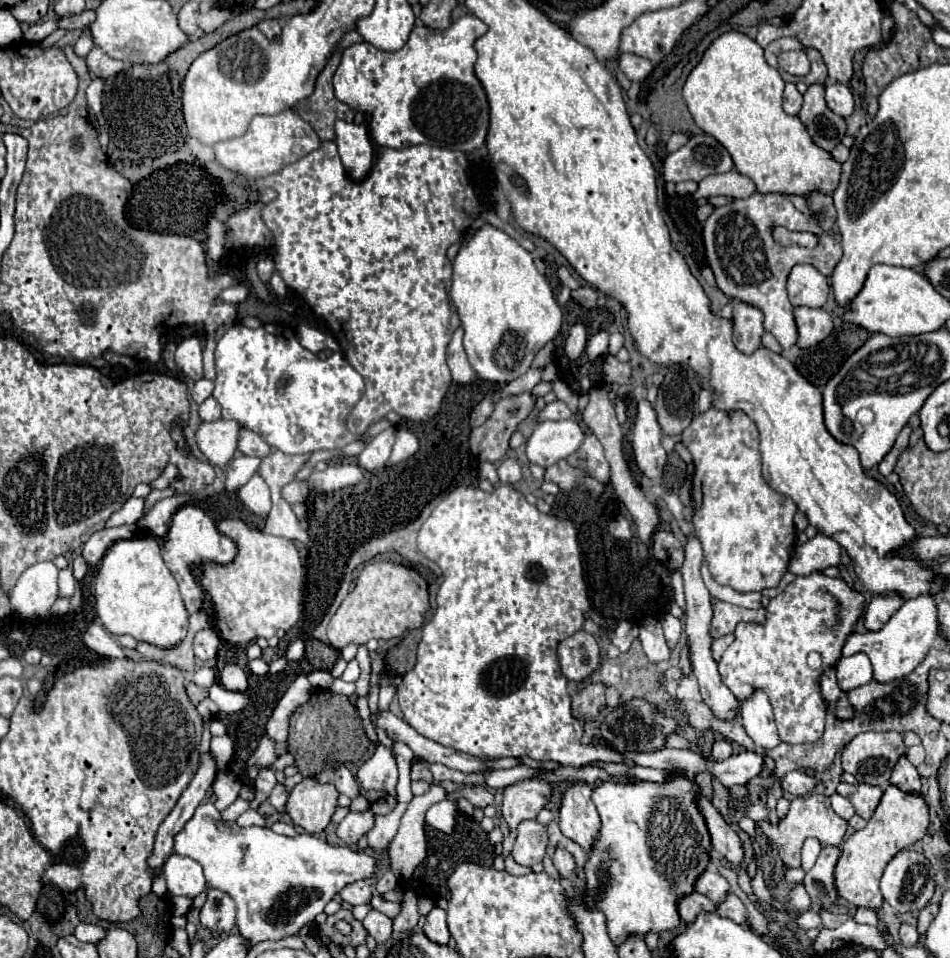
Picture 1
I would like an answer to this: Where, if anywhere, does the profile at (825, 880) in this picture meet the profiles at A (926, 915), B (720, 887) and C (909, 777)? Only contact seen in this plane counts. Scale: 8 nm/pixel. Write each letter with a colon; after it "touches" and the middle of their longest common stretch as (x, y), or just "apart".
A: apart
B: apart
C: apart

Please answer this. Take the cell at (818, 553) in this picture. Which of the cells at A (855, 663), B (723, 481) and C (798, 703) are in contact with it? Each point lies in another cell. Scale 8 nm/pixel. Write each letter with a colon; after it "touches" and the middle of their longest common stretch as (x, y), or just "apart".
A: apart
B: touches (790, 558)
C: touches (810, 574)

